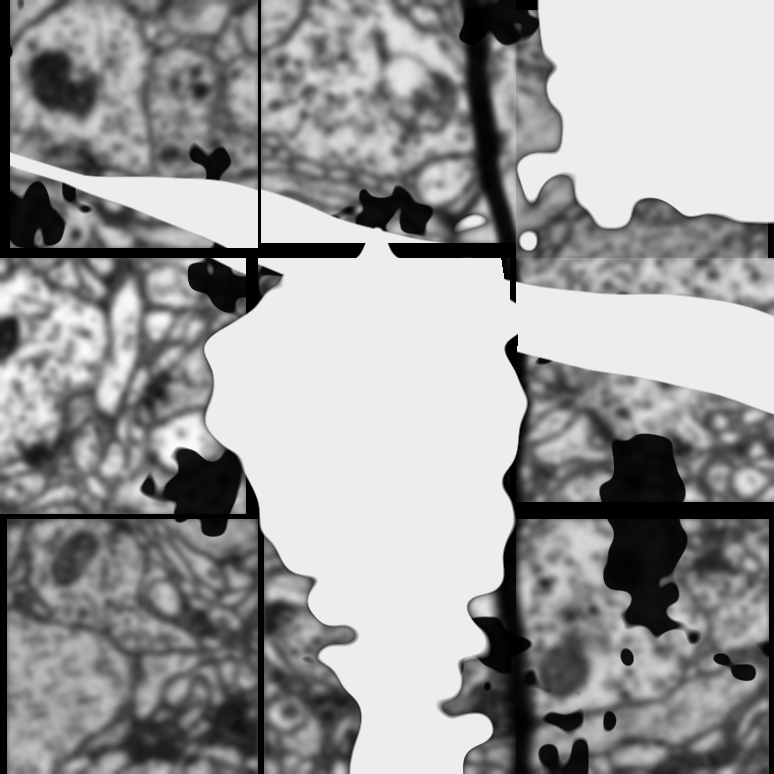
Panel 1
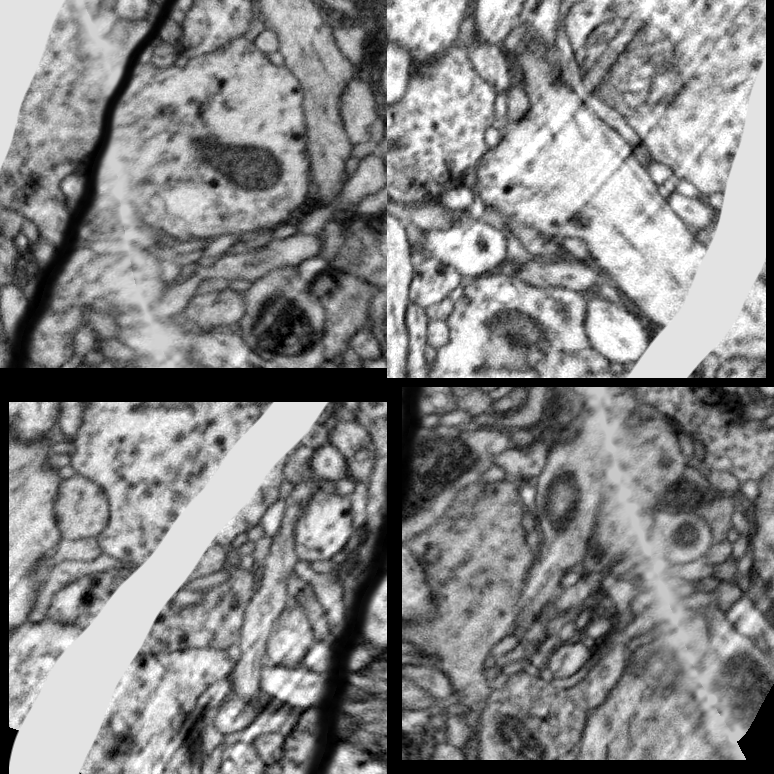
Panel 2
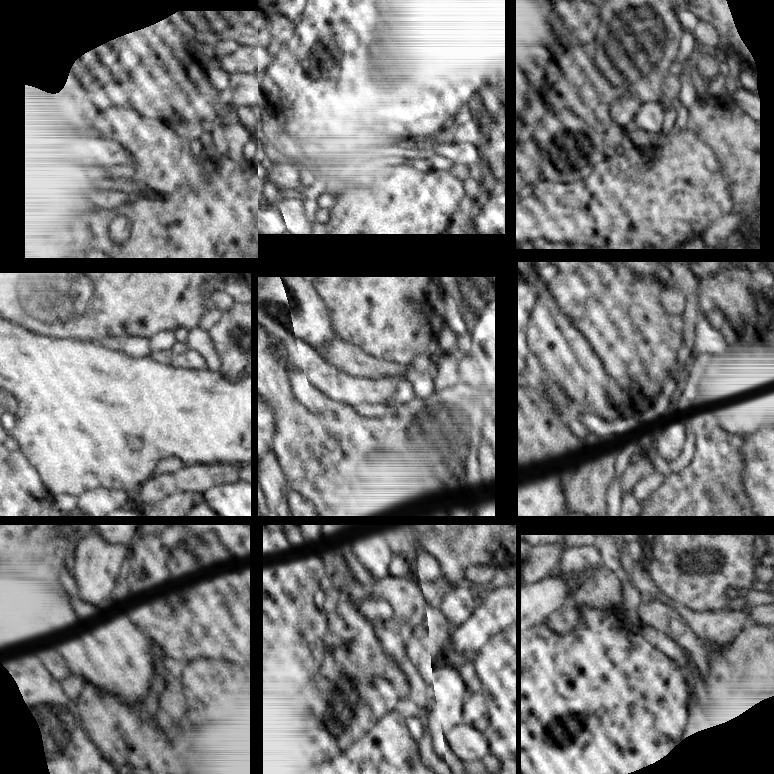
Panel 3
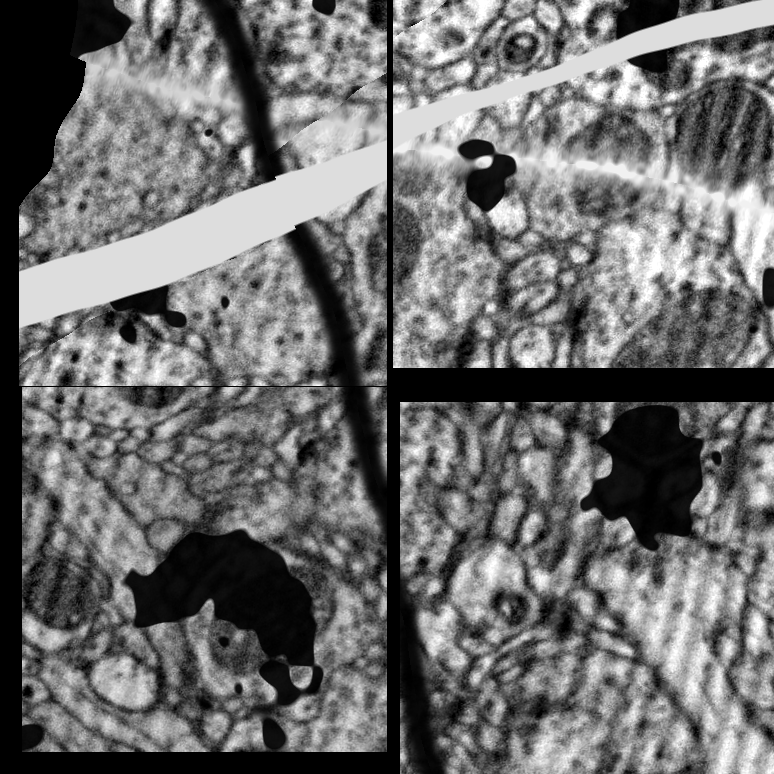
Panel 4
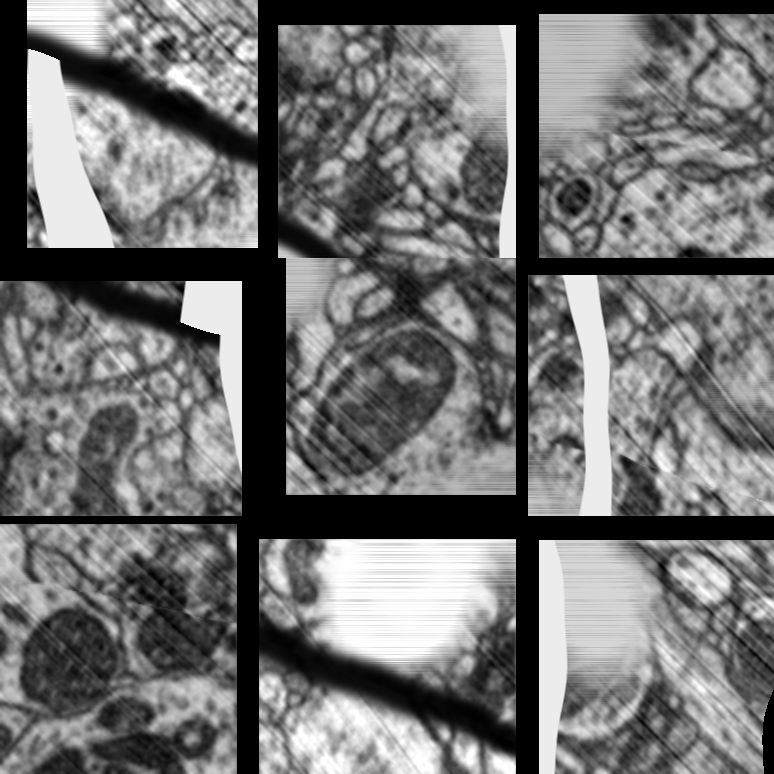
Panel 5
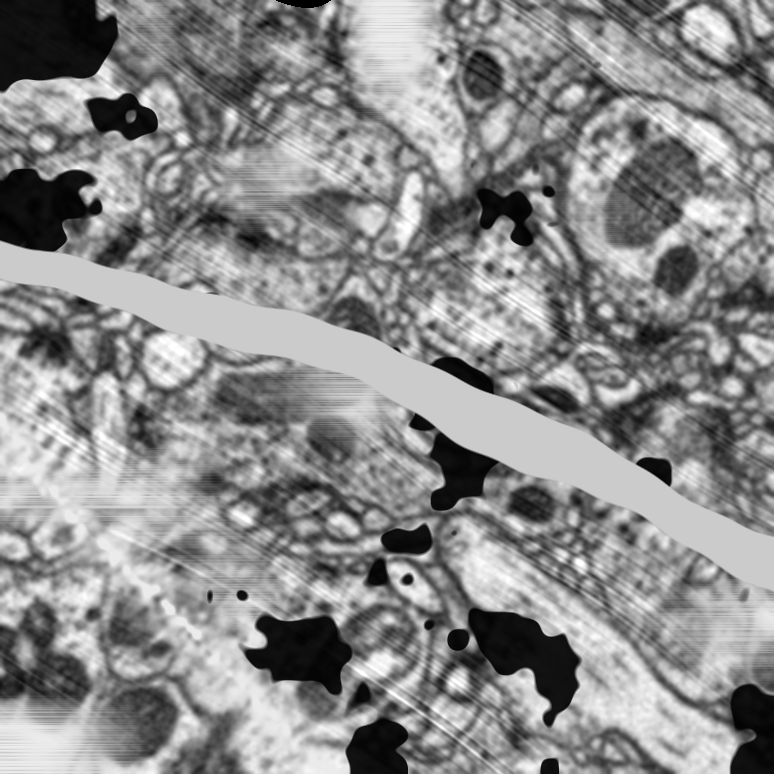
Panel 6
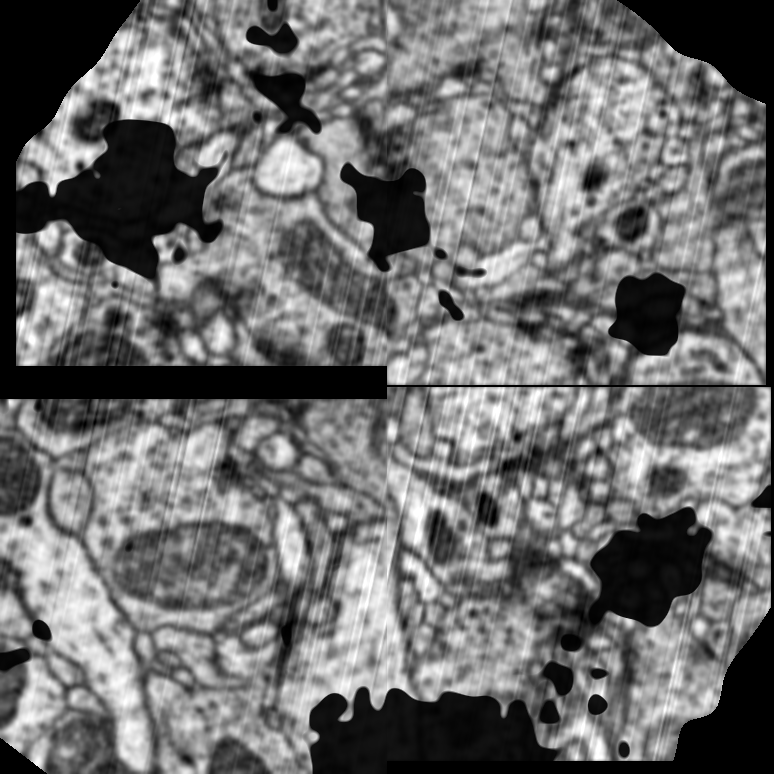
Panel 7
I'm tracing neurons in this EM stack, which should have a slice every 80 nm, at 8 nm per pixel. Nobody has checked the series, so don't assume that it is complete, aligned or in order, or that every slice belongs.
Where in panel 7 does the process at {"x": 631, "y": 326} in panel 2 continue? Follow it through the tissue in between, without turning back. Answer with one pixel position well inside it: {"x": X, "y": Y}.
{"x": 295, "y": 558}

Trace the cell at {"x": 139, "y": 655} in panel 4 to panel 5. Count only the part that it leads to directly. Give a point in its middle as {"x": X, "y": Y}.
{"x": 697, "y": 621}

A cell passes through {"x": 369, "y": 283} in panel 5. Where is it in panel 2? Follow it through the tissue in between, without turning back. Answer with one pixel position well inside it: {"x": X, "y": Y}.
{"x": 433, "y": 283}

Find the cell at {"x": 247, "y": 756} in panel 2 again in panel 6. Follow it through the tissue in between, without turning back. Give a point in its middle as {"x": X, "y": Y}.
{"x": 15, "y": 548}

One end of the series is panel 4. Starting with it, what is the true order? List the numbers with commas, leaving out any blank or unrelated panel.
4, 5, 7, 6, 3, 1, 2

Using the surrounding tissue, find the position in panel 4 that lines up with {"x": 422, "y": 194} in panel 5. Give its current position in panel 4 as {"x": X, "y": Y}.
{"x": 379, "y": 596}

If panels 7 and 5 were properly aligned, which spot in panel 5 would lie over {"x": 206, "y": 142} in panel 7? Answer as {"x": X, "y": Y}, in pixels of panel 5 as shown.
{"x": 736, "y": 170}

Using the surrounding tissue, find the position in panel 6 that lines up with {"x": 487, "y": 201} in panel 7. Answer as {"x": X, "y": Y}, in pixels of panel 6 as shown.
{"x": 356, "y": 169}

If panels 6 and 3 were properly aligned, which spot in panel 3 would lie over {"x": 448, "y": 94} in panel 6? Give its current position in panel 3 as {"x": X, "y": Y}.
{"x": 578, "y": 188}

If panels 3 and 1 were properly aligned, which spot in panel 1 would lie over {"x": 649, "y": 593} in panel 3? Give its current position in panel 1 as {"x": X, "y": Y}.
{"x": 55, "y": 491}

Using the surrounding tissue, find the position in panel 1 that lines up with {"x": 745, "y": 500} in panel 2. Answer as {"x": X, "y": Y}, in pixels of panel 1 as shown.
{"x": 332, "y": 767}

